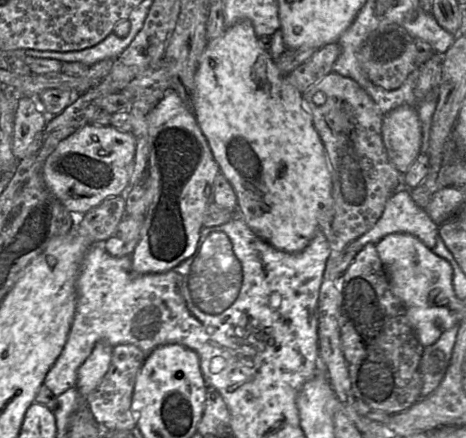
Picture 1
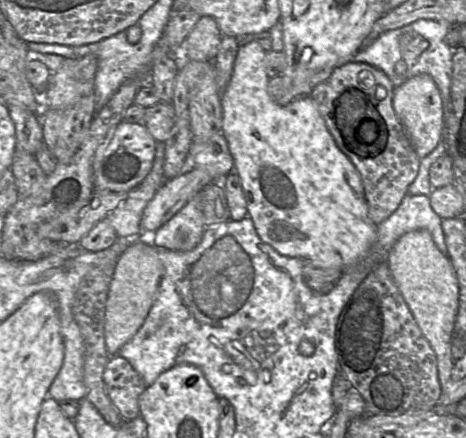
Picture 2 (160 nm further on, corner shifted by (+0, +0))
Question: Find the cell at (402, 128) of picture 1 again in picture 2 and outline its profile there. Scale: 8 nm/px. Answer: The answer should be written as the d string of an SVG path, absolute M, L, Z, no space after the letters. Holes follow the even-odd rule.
M421 74L394 89L393 109L420 158L430 154L443 139L444 109L439 89L430 75Z

